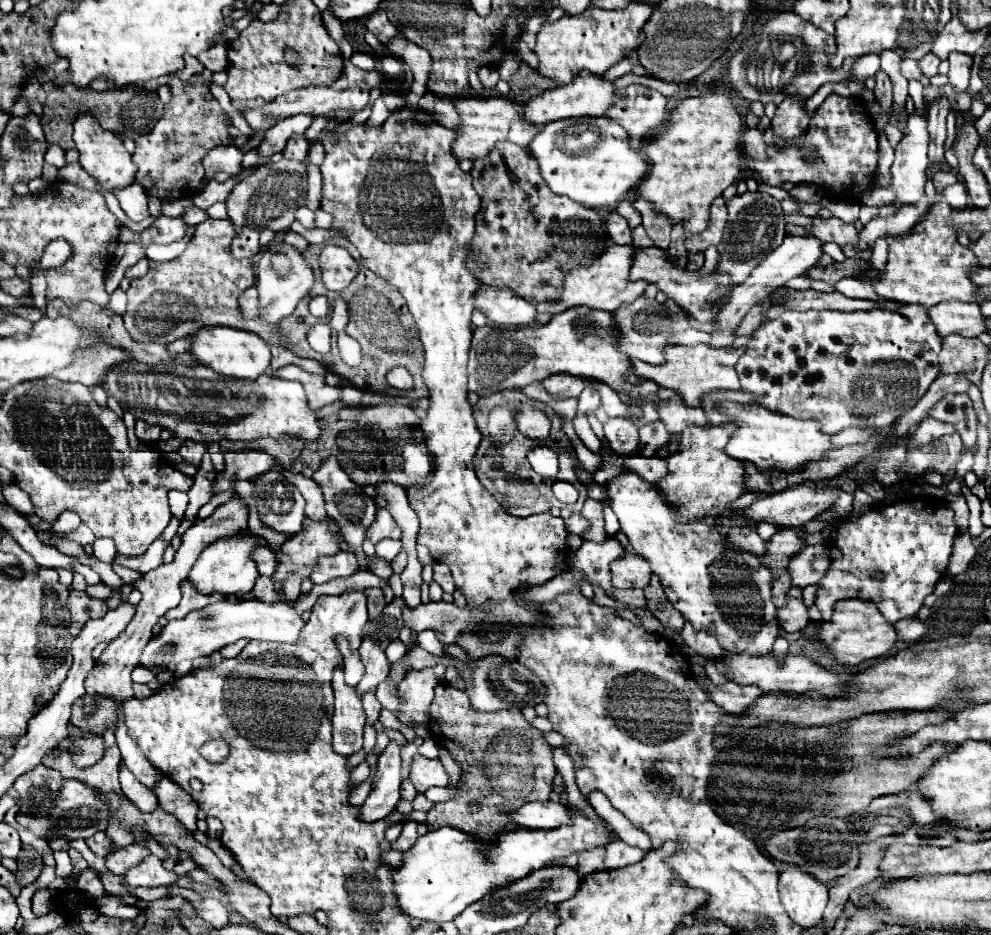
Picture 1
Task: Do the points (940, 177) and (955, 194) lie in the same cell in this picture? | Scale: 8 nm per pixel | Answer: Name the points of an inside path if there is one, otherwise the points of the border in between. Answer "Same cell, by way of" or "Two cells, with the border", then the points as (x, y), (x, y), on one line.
Two cells, with the border (940, 197), (943, 193), (943, 190), (947, 186), (950, 186), (951, 184), (955, 184), (955, 182), (958, 182)

